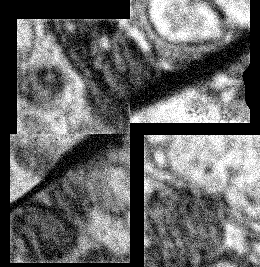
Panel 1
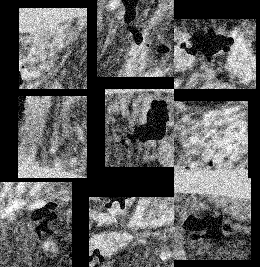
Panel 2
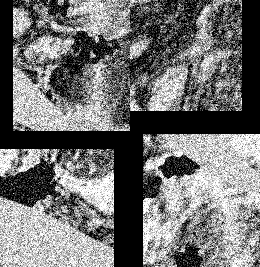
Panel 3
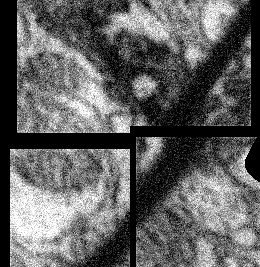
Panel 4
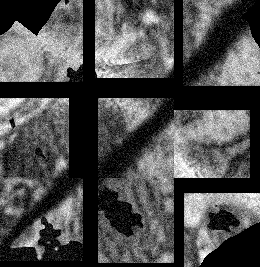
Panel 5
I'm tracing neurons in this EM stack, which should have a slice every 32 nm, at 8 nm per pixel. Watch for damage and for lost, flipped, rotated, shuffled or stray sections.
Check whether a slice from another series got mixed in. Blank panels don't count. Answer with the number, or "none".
none

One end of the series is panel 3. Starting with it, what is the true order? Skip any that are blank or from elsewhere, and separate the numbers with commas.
3, 4, 5, 2, 1

